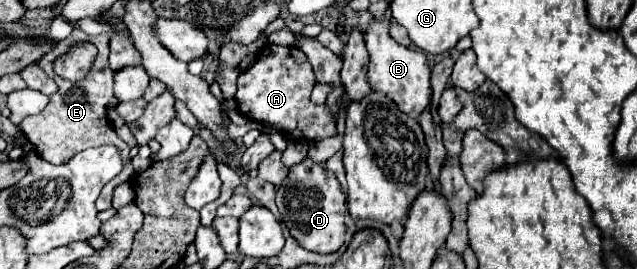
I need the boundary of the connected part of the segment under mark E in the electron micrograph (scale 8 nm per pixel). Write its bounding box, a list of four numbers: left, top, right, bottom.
[21,29,133,211]

